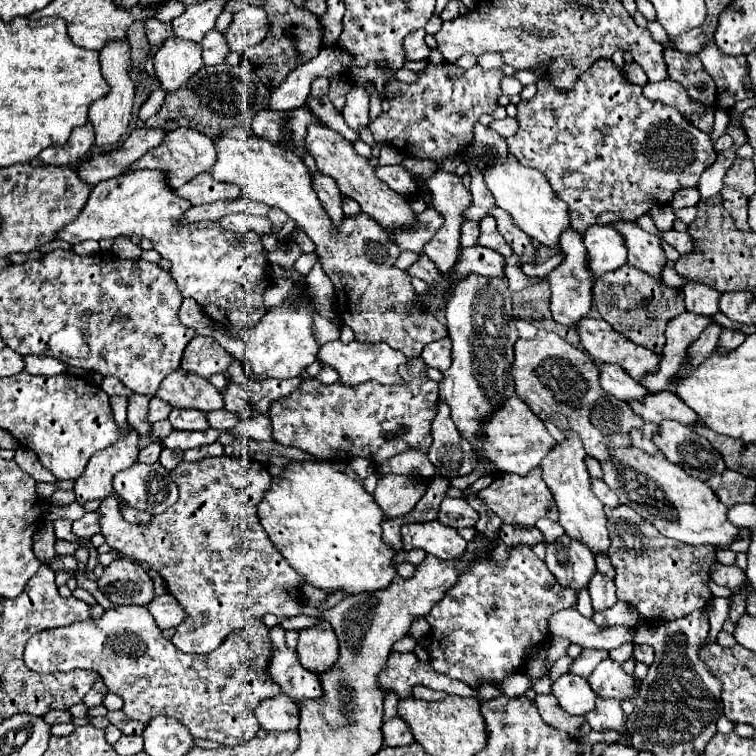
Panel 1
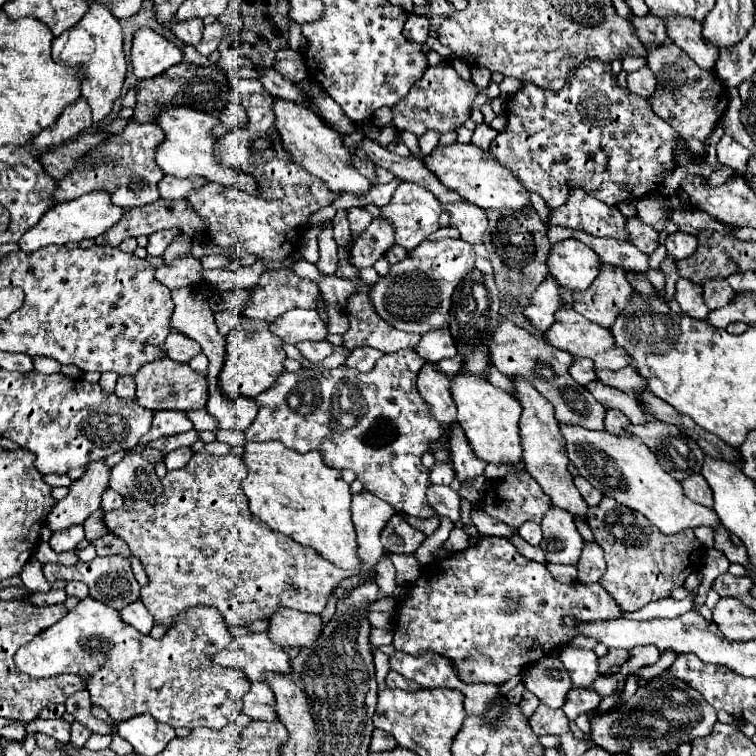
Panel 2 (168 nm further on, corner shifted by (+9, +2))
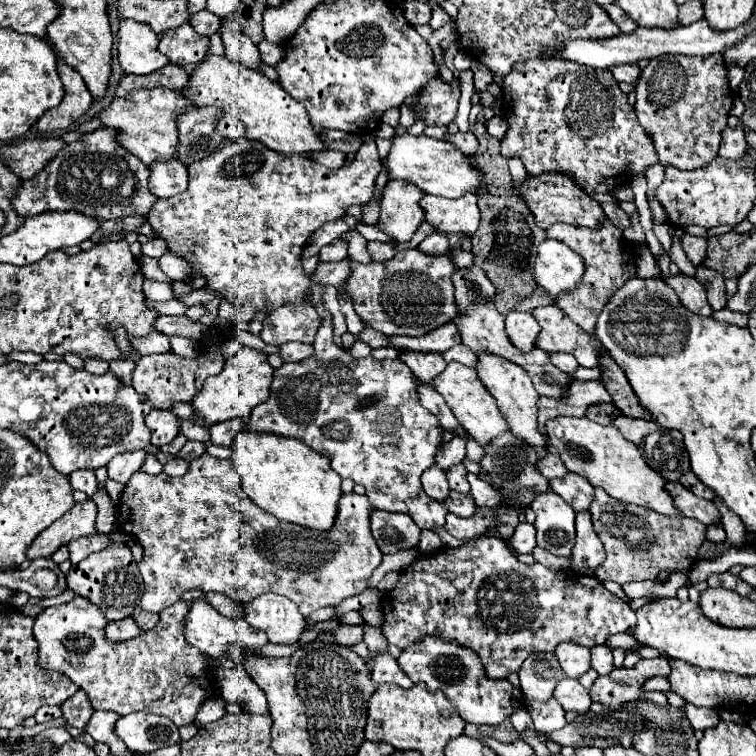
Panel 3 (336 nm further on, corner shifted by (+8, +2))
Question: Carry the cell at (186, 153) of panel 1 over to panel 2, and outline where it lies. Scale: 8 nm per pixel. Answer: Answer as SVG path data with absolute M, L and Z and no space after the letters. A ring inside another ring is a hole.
M130 120L126 128L118 134L112 134L106 142L100 142L96 148L92 148L88 154L78 158L76 166L56 182L54 190L54 202L70 202L74 198L80 198L88 192L108 192L112 204L120 206L122 210L140 208L146 204L152 204L158 200L158 182L164 176L164 172L156 166L156 146L164 140L164 134L160 134L160 128L156 124L138 124Z

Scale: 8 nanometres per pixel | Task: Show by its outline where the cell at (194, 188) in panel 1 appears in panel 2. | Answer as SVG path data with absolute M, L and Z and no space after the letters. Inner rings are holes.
M164 176L158 182L158 190L162 198L184 198L184 194L190 194L192 190L200 188L204 184L202 178L176 178L176 176Z

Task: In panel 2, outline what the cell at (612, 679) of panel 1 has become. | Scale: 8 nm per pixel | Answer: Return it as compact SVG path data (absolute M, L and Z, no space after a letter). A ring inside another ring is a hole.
M564 646L560 650L560 660L570 674L574 686L590 688L598 678L598 656L592 650L584 650L578 646Z

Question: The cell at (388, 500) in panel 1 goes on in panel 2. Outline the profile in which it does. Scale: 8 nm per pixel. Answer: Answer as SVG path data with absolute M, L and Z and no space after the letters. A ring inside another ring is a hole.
M194 454L190 462L174 472L168 472L162 478L164 492L152 504L140 502L132 498L124 498L124 506L104 514L104 522L108 532L120 536L134 556L142 560L142 566L148 574L148 584L142 586L140 600L154 616L156 622L166 628L172 624L172 618L190 606L216 606L224 620L230 626L248 626L254 620L264 620L276 608L294 608L308 614L320 614L332 594L332 590L346 578L370 572L376 568L380 558L384 556L384 548L380 544L380 530L388 516L394 514L392 506L384 500L368 494L366 490L352 496L354 524L356 524L356 556L360 558L360 570L342 570L322 558L316 550L308 546L300 546L292 538L270 530L266 524L256 520L248 508L248 498L242 488L242 480L248 476L244 462L240 462L234 454L212 456L212 454Z

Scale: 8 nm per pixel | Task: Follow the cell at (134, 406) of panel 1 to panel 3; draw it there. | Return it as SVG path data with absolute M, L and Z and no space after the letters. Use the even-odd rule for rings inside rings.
M113 360L109 364L109 370L127 386L131 386L131 376L133 376L133 370L135 370L135 362L129 362L129 360Z

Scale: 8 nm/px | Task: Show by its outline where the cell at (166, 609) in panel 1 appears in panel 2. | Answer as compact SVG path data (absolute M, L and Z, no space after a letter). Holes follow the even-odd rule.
M132 602L130 606L122 608L120 618L122 618L122 622L130 624L132 628L136 628L142 634L150 634L152 626L154 626L154 618L148 614L148 610L144 608L142 602Z

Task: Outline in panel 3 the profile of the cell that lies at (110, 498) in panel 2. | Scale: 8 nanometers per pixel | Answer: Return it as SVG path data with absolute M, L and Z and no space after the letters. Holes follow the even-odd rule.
M79 470L79 472L73 472L73 474L69 476L69 482L71 482L71 488L73 488L73 490L85 492L89 498L99 492L99 482L97 482L93 470Z

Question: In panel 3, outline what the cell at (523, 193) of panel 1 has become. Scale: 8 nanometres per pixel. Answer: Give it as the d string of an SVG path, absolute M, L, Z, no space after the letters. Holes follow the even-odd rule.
M395 136L389 156L383 160L383 164L389 168L391 178L407 180L415 186L419 186L423 192L443 198L461 198L467 192L473 192L477 196L489 196L489 184L485 182L485 174L473 166L471 158L467 154L461 154L453 142L435 140L429 136Z

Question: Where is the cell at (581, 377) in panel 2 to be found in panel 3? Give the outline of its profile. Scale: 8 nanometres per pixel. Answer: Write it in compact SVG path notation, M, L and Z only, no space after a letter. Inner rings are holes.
M551 354L551 362L565 374L573 374L573 370L579 368L577 360L571 354Z

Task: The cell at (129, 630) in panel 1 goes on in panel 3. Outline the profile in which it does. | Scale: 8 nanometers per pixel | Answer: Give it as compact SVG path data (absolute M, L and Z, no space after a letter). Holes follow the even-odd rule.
M75 596L71 602L61 606L45 608L43 614L35 618L33 636L39 644L37 652L37 666L41 670L53 670L61 672L67 678L71 678L79 688L89 696L95 710L111 710L119 716L125 716L129 712L153 712L167 716L175 726L187 726L193 724L195 714L201 710L201 706L217 698L217 690L211 684L211 668L205 654L193 650L189 642L185 642L185 614L189 612L189 602L175 602L173 606L165 608L161 612L161 620L153 630L141 632L137 638L131 638L131 642L107 642L105 638L105 626L107 618L89 602L87 598Z

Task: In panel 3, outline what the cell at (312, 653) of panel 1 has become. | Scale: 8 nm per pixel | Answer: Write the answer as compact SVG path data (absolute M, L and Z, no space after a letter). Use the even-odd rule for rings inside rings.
M261 594L249 604L243 604L245 620L267 634L269 642L295 644L307 624L305 616L299 614L295 602L279 594Z

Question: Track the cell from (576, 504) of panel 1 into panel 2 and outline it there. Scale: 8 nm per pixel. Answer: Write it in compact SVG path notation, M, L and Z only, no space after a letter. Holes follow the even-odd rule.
M514 378L512 380L514 390L510 392L522 406L522 416L520 416L520 440L522 440L522 460L526 462L526 470L530 476L542 486L542 490L550 496L552 506L560 506L568 510L574 516L586 516L588 506L584 506L584 500L580 498L580 492L574 486L574 478L568 472L568 458L564 454L564 438L560 438L560 428L558 420L554 418L552 404L544 400L544 396L538 394L538 390L524 378Z

